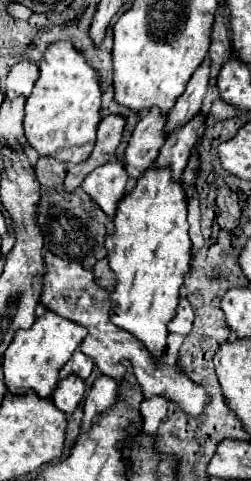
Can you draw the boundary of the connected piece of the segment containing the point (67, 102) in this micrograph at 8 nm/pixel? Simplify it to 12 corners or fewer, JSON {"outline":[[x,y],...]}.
{"outline":[[52,42],[26,100],[40,156],[78,164],[102,120],[98,72]]}

